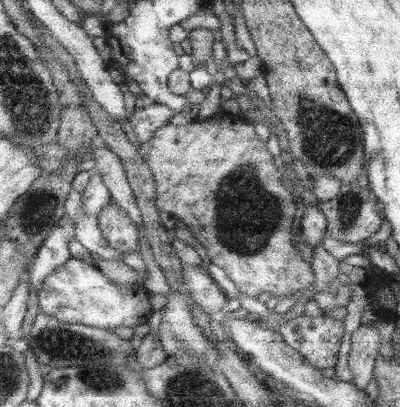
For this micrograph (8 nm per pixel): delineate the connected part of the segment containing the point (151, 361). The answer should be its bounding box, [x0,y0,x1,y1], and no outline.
[136,311,168,369]

